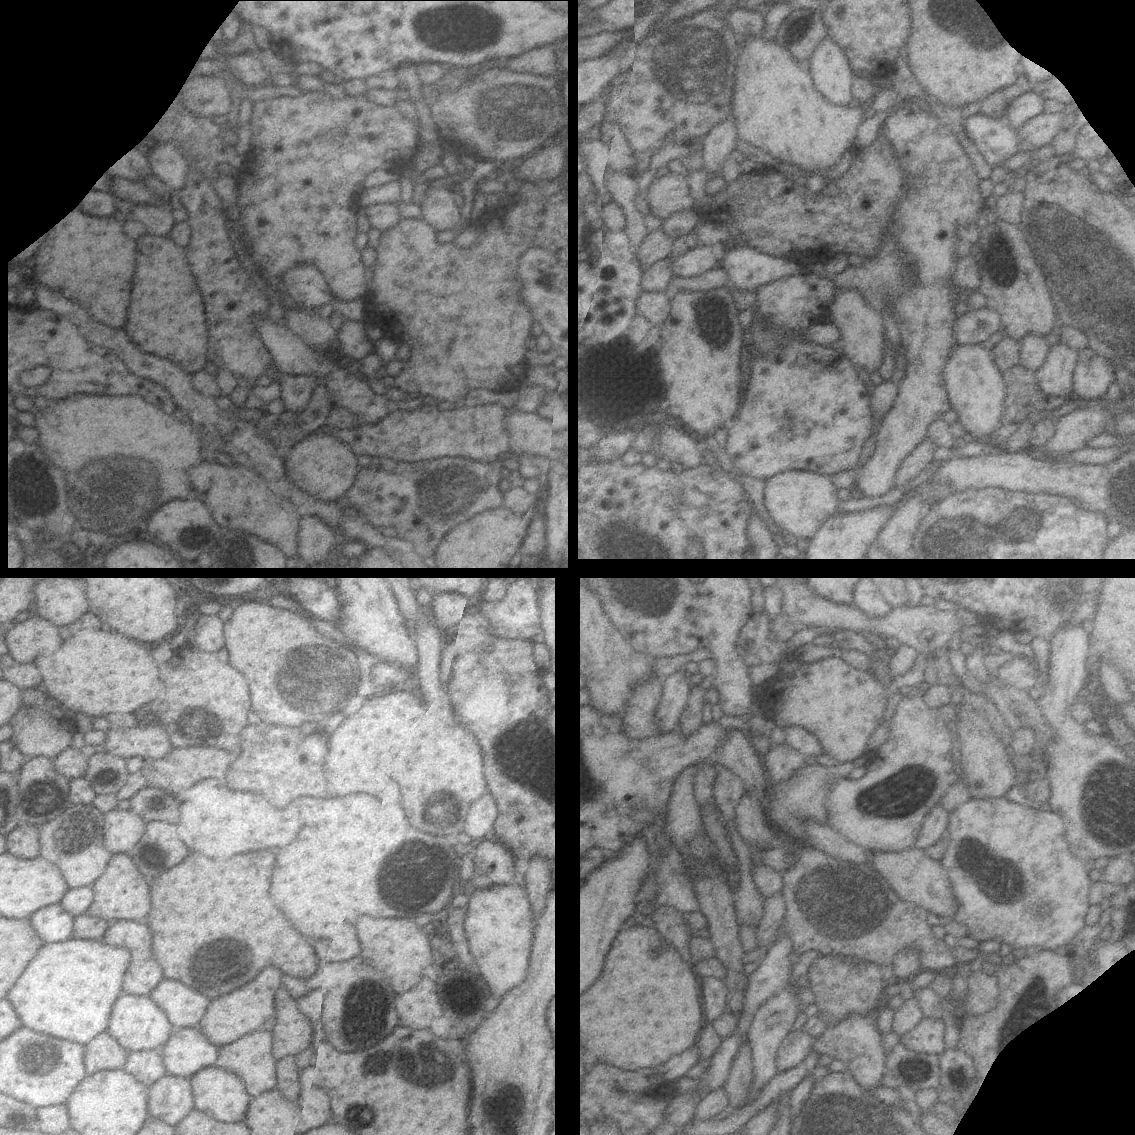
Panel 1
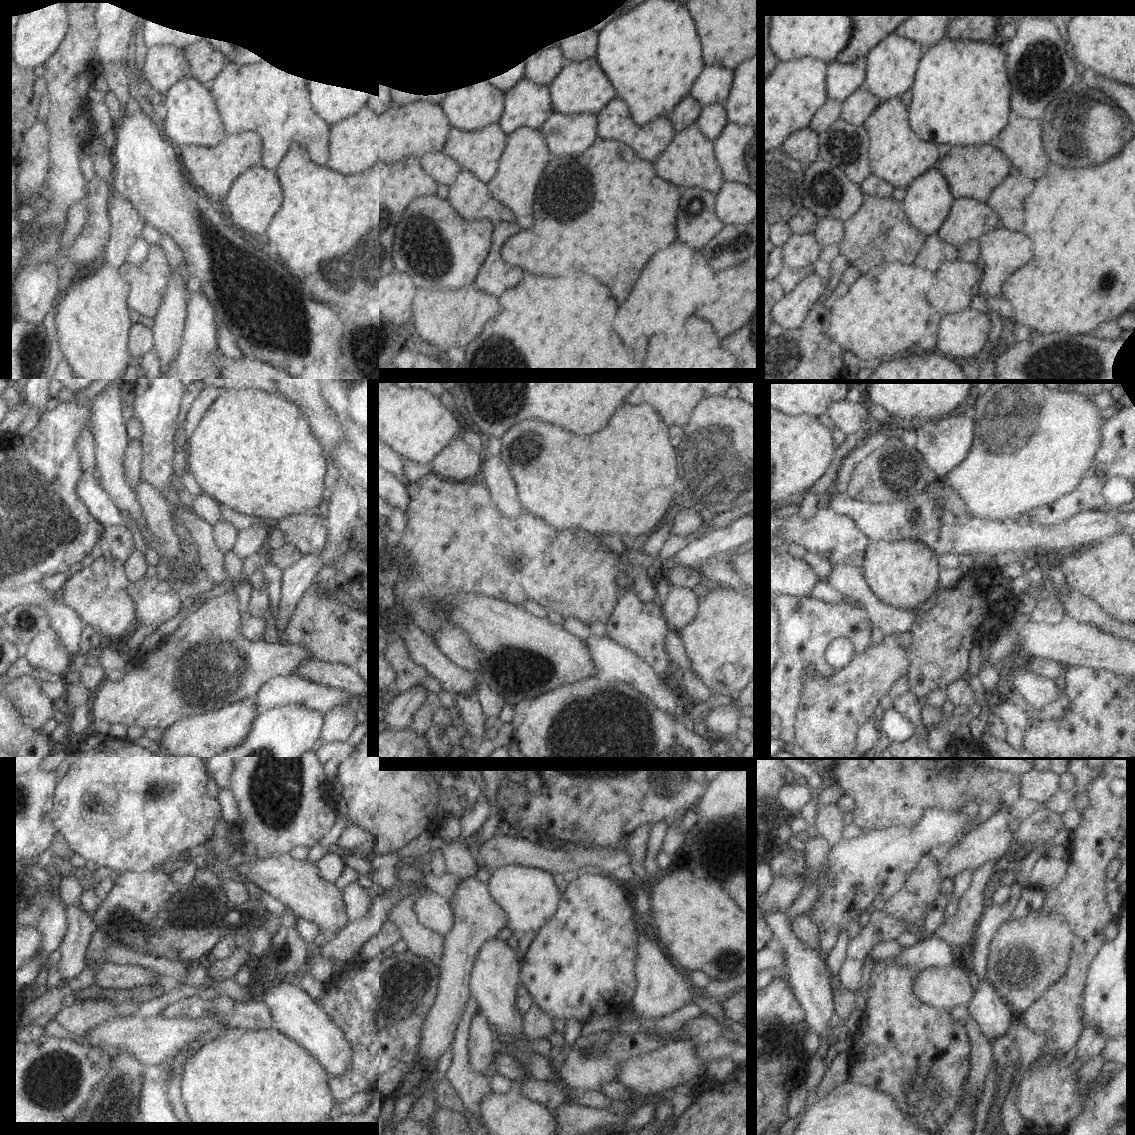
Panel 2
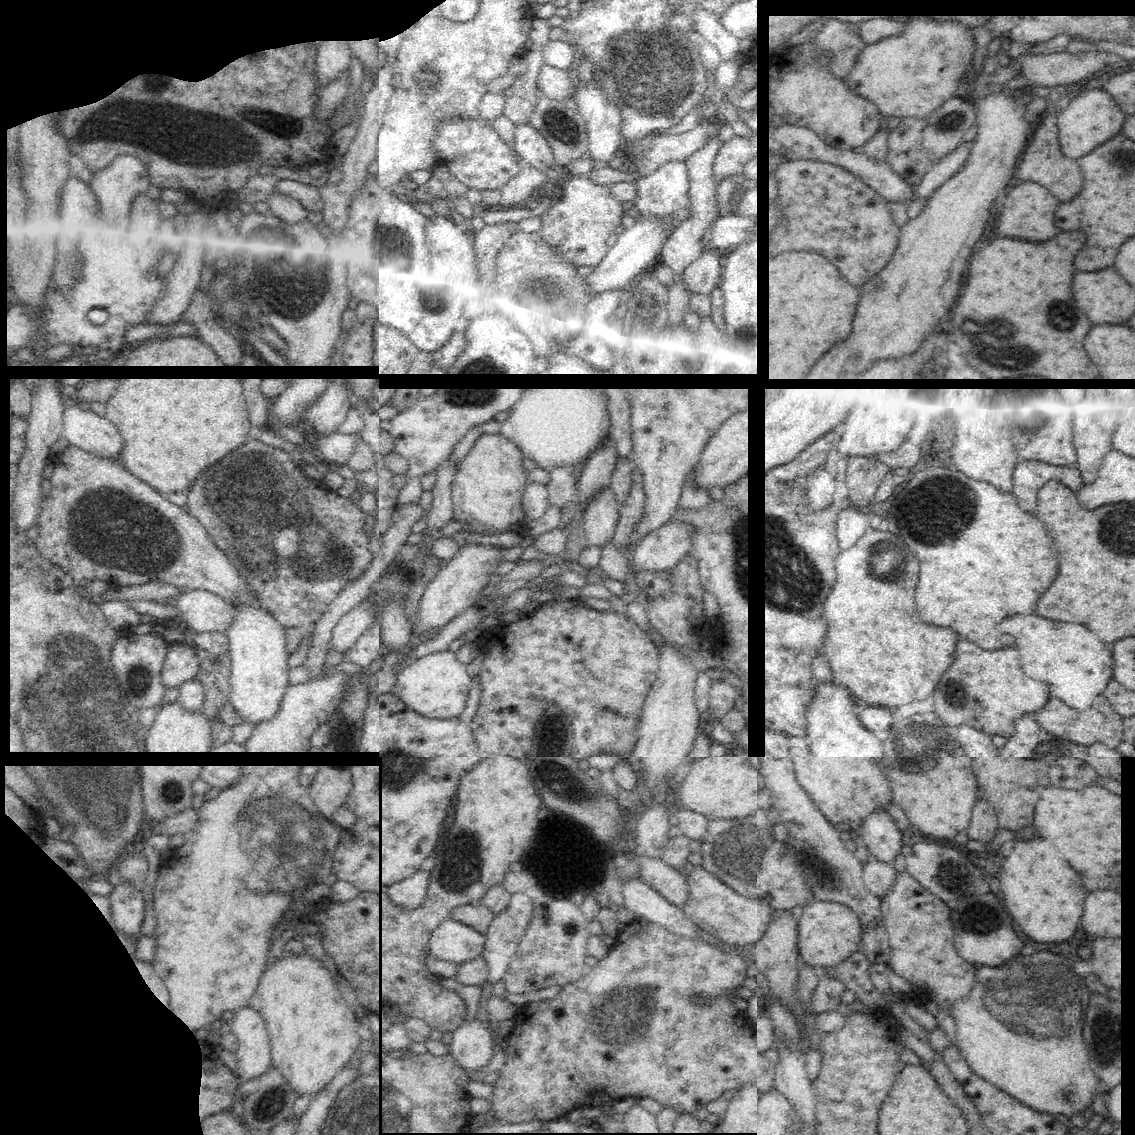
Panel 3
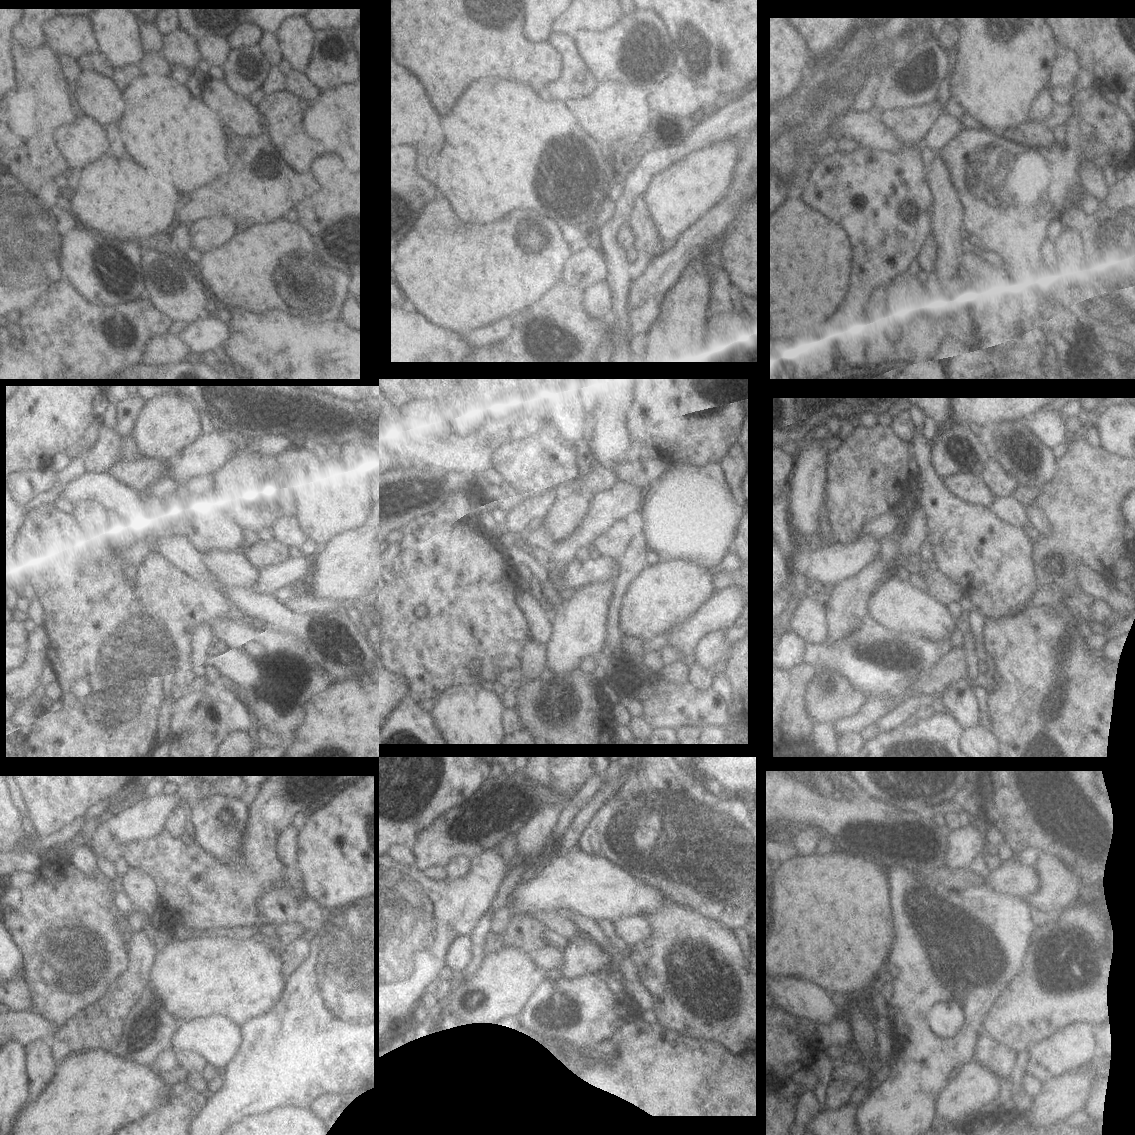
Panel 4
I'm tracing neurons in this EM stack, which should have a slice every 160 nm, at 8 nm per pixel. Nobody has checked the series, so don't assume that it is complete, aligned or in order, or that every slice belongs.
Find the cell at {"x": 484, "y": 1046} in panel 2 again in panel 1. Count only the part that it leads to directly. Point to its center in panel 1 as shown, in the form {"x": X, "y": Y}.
{"x": 920, "y": 458}

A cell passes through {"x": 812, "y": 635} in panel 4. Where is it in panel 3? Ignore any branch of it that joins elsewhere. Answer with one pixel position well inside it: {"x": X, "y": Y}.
{"x": 497, "y": 363}

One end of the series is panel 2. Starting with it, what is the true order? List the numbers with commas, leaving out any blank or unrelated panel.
2, 1, 3, 4

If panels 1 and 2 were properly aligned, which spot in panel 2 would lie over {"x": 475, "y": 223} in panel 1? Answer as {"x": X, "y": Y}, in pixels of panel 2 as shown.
{"x": 967, "y": 857}

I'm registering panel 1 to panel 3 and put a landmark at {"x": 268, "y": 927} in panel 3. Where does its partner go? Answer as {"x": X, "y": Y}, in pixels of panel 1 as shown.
{"x": 868, "y": 201}

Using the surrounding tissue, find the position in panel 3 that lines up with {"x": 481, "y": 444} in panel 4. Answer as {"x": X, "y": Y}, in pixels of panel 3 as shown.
{"x": 688, "y": 629}

